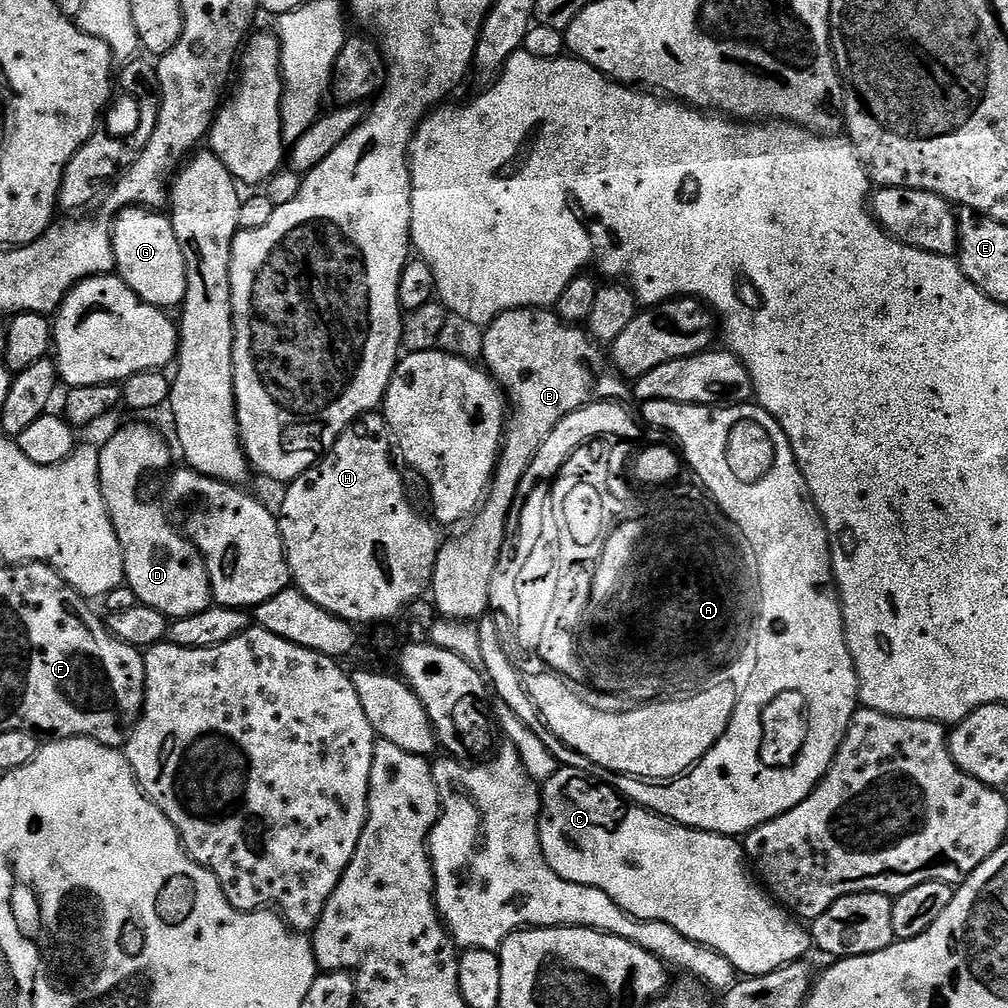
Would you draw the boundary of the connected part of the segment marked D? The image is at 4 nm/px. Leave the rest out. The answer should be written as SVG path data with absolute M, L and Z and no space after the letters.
M128 424L125 428L118 429L105 444L101 443L99 449L100 489L122 550L126 586L134 590L139 603L158 610L163 616L168 617L169 621L190 618L194 614L202 614L202 610L213 607L212 583L208 577L208 567L204 565L204 557L191 540L181 535L169 513L159 503L143 504L140 501L140 483L143 482L144 476L162 471L172 460L167 442L154 429L147 428L144 424Z

